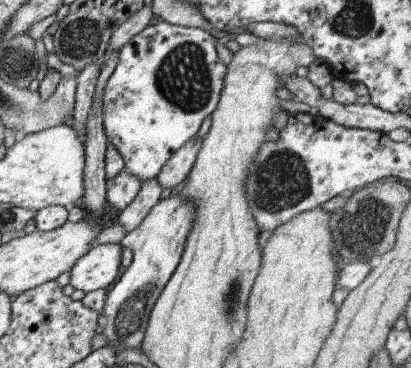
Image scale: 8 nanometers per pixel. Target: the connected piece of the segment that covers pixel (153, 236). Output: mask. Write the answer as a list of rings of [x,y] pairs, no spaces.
[[[180,194],[160,200],[148,212],[142,225],[121,241],[121,247],[131,249],[133,260],[107,293],[101,312],[100,323],[109,347],[124,351],[126,347],[137,350],[142,346],[155,303],[180,263],[188,234],[194,223],[195,209],[192,202],[183,200]]]

